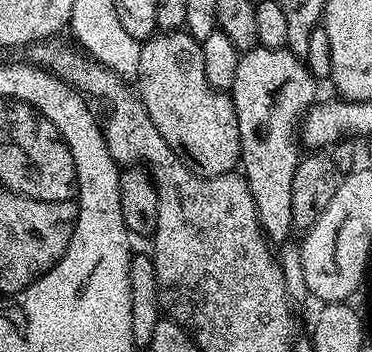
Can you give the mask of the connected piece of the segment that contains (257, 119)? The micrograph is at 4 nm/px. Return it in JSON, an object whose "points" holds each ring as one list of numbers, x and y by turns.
{"points":[[255,46,245,51,236,64,236,84,232,91,236,120,240,124,240,170,244,175,248,188,252,192,252,200,256,204,256,216,262,225,267,239,274,244,282,244,291,237,290,230,295,229,292,220,292,176,296,176,296,168,300,157,300,123,302,115,314,105,316,80,310,75,305,61,295,56,288,49,264,48]]}

